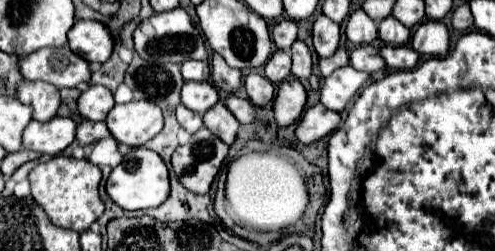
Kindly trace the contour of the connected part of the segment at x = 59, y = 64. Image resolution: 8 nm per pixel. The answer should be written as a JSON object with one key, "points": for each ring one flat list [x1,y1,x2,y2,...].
{"points":[[47,47,31,55,23,55,17,69,27,81,47,81,57,89,79,87,89,81,91,69,85,59,71,53,69,47]]}

